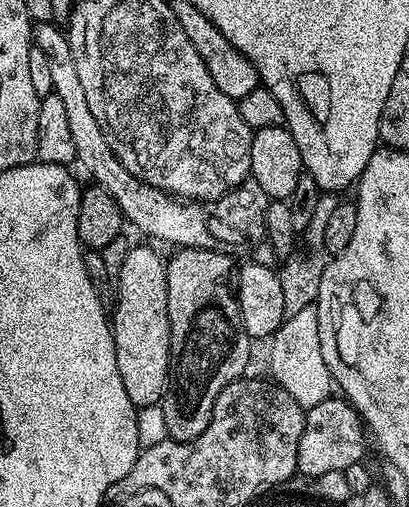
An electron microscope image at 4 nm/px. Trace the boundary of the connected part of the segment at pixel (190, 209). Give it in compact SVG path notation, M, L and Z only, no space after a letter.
M40 23L33 28L32 39L35 48L40 49L50 63L52 92L56 93L64 104L70 122L70 136L74 138L76 161L84 164L85 171L96 180L93 182L116 200L129 226L141 229L148 237L169 241L172 247L209 249L225 253L233 259L247 258L255 254L252 252L260 244L265 244L269 197L256 181L243 181L231 193L219 197L214 207L203 201L177 199L161 189L147 185L120 162L118 155L114 155L107 135L102 131L98 119L94 119L93 113L90 112L65 30L56 23Z

